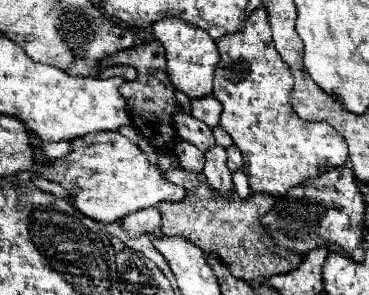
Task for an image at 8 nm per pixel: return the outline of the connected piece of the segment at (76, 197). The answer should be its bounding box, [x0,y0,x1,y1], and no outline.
[34,131,184,223]

